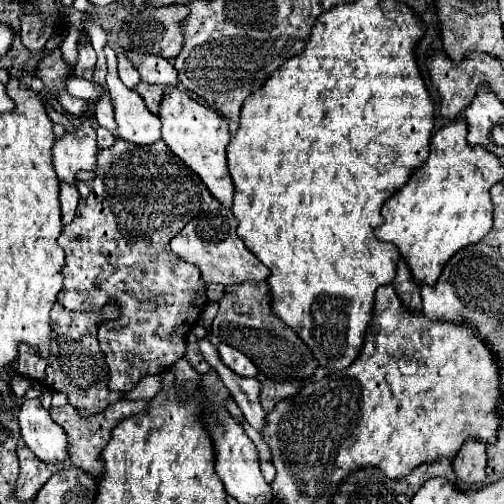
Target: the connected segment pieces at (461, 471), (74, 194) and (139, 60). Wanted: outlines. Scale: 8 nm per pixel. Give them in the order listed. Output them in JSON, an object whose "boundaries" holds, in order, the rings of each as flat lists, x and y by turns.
{"boundaries":[[[468,439,452,459,456,475,466,485,478,485,486,479,486,445,480,439]],[[60,181,60,205,62,205,62,223,64,225,68,225,74,219,78,197,80,193,76,191,76,185]],[[136,55,130,57,132,65,138,69,142,81,146,83,160,83,160,85,176,85,176,69,172,63,158,55]]]}

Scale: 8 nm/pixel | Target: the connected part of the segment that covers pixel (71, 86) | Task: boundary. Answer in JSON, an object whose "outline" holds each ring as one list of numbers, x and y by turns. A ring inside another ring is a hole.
{"outline":[[74,77,70,83,68,83,68,93,70,95,74,95,74,97,80,97,80,99,96,99,96,97,100,97,100,91,98,89,94,89,94,85,90,83,90,81,86,81,86,79,78,79,78,77]]}

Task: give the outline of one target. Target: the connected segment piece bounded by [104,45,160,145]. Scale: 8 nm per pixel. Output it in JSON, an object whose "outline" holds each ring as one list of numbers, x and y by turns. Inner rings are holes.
{"outline":[[110,45,104,49,106,59,108,59,108,77,106,85,110,91,110,99,114,105,114,119,118,125,118,135,126,141,140,143,140,145,150,145,160,139,160,119,152,111,146,109,142,97,128,89,118,73,116,73,116,55]]}

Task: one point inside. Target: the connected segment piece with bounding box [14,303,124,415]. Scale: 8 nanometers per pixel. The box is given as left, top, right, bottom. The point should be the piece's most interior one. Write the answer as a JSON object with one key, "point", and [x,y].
{"point":[75,366]}

